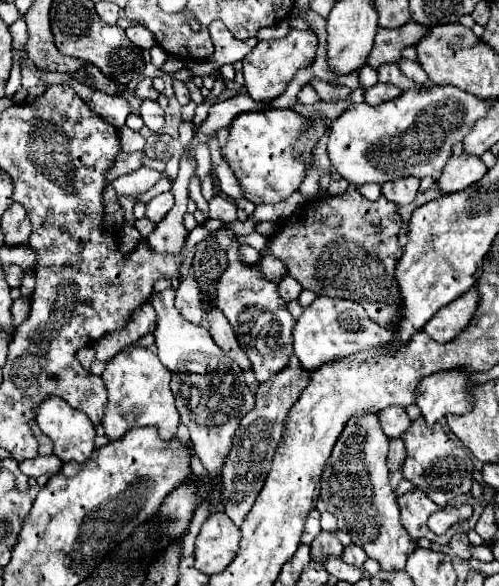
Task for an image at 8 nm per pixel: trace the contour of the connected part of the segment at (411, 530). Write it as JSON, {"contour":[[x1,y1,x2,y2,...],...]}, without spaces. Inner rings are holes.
{"contour":[[413,487,413,489,407,491,405,495,401,495,401,497,397,499,397,503,399,503,399,509,401,509,401,525,407,529,409,537,411,537,413,541,425,537,425,539,429,539,429,541,433,541,433,543,439,543,439,545,447,545,447,543,451,541,451,537,457,535,457,533,467,533,467,531,471,531,471,529,475,527,477,519,481,517,481,513,483,513,483,505,481,505,477,499,473,499,469,493,465,493,463,497,455,497,455,501,447,503,447,507,455,507,455,505,461,505,461,503,469,503,469,505,473,505,473,517,471,517,467,523,455,525,451,531,447,531,445,535,437,537,437,535,427,527,427,519,429,519,431,513,435,513,435,511,439,511,439,509,445,509,445,507,435,505,435,503,433,503,421,489,417,489,417,487]]}

